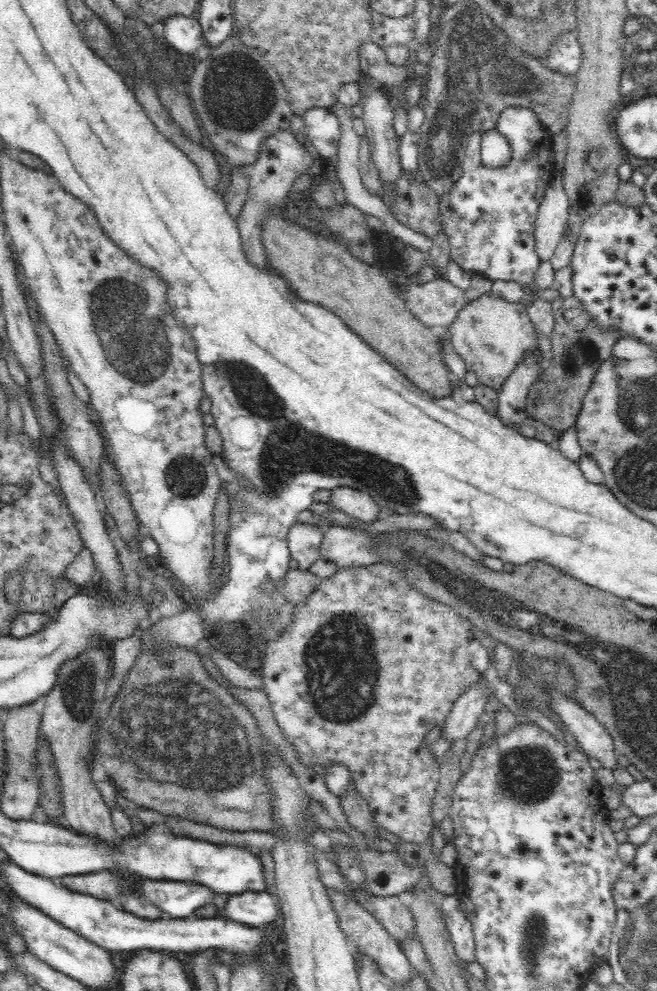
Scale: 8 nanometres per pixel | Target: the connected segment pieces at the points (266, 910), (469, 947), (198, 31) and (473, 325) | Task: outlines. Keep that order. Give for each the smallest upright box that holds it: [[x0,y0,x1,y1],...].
[[220,891,280,926],[441,894,475,964],[163,15,208,52],[448,292,539,390]]

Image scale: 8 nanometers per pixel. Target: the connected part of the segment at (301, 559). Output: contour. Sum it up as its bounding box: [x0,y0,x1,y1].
[287,524,323,571]

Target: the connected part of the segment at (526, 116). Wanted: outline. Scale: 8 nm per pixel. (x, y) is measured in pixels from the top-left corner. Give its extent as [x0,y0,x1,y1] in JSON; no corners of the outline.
[439,107,554,288]

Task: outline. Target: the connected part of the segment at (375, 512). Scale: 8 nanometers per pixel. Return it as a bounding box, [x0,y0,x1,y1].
[330,486,382,523]

